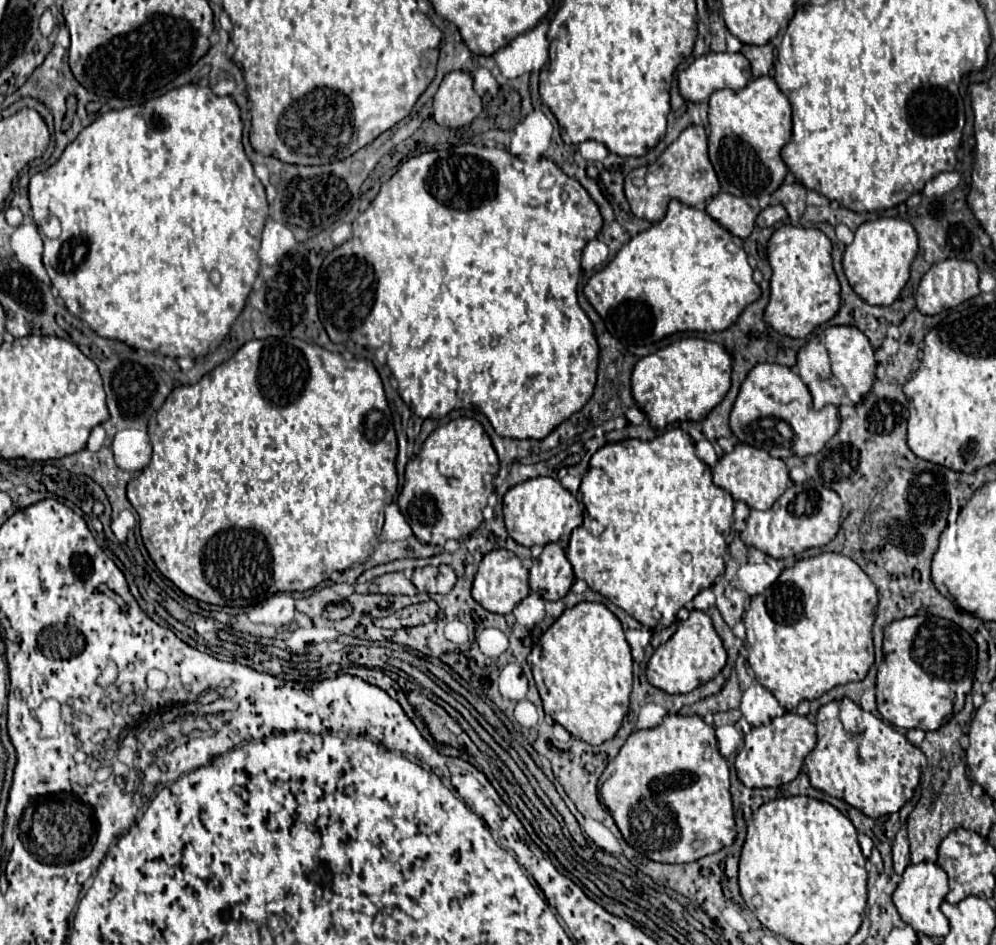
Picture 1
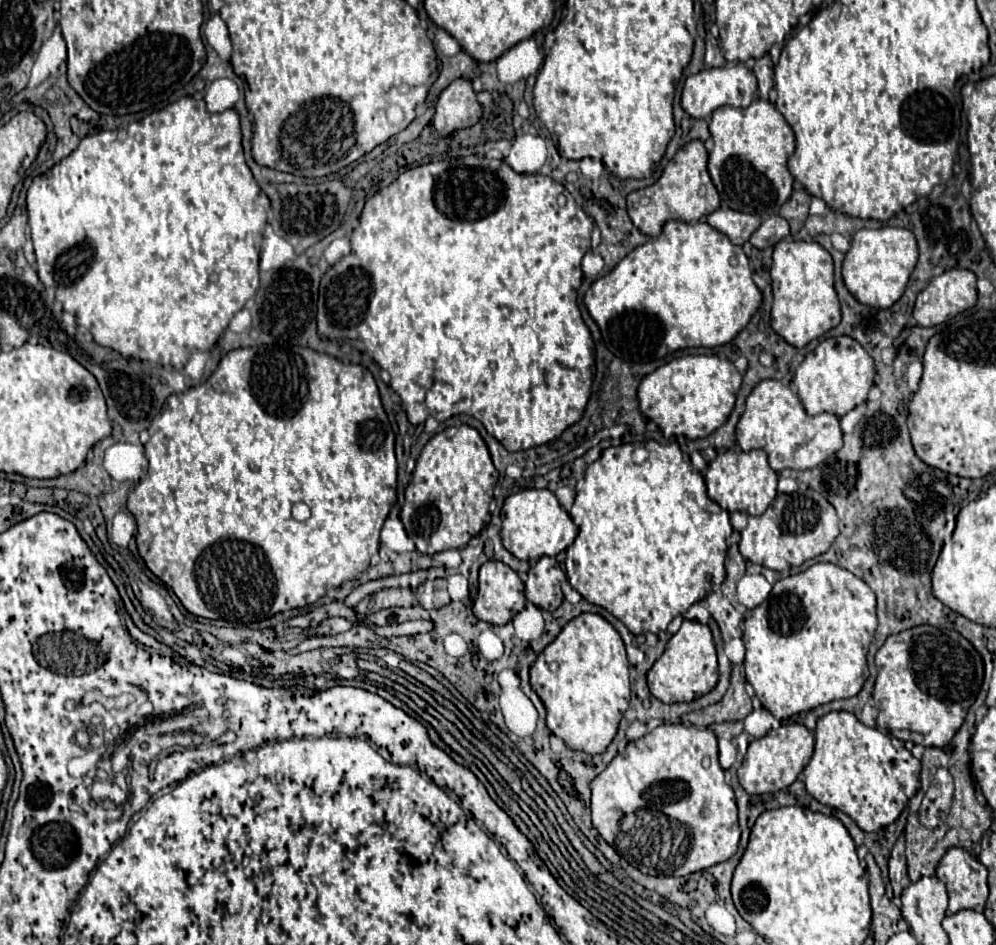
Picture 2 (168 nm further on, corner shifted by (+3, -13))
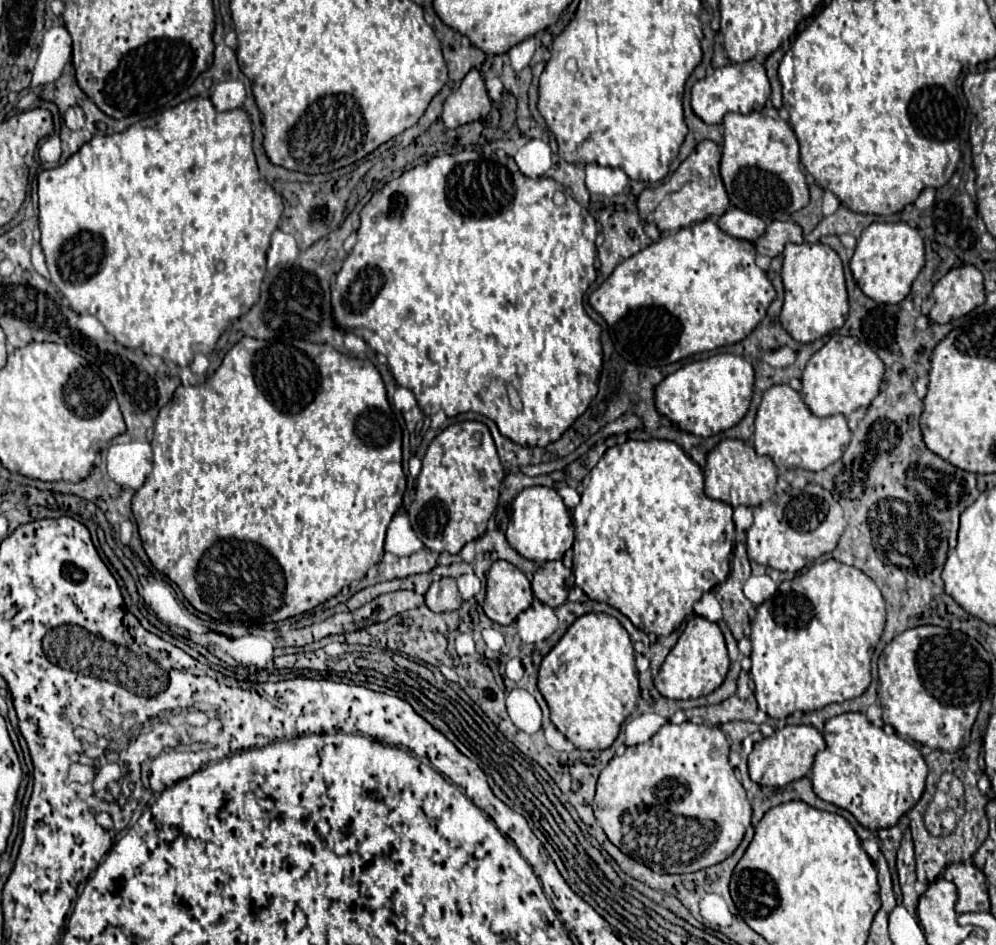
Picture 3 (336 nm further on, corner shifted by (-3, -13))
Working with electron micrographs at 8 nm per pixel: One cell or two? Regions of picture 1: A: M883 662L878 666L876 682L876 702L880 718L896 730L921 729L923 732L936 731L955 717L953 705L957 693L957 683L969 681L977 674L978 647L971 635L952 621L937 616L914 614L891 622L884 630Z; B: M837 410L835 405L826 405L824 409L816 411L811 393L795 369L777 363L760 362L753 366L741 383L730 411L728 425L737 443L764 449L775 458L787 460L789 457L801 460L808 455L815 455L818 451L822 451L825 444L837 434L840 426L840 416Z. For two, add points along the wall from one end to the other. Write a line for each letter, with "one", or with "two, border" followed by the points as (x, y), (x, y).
A: one
B: one

